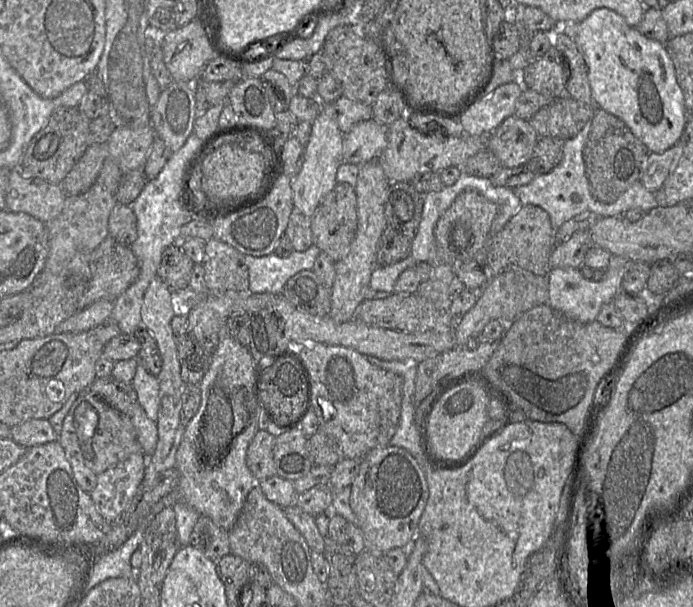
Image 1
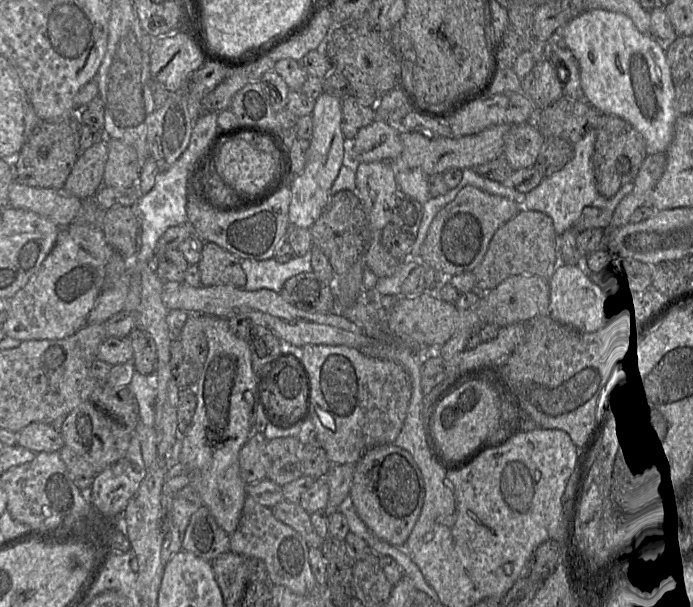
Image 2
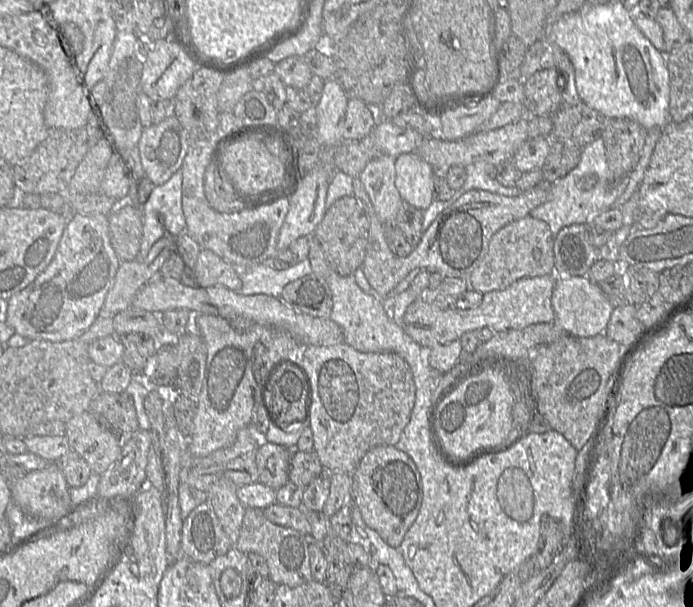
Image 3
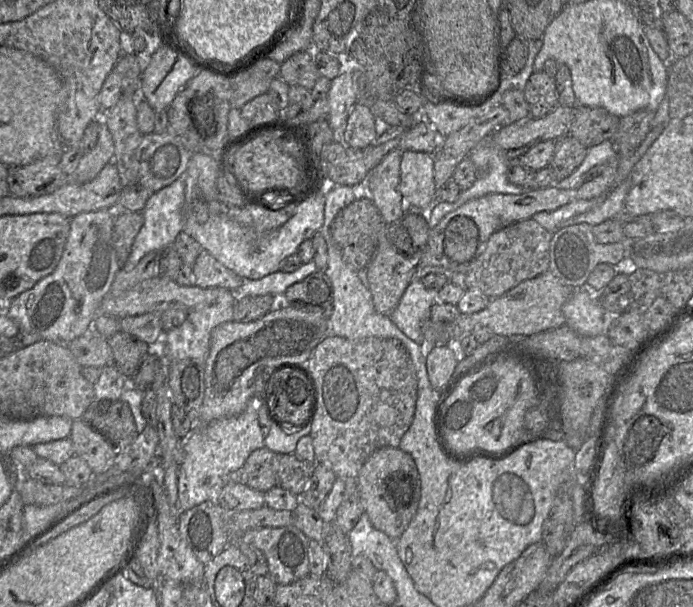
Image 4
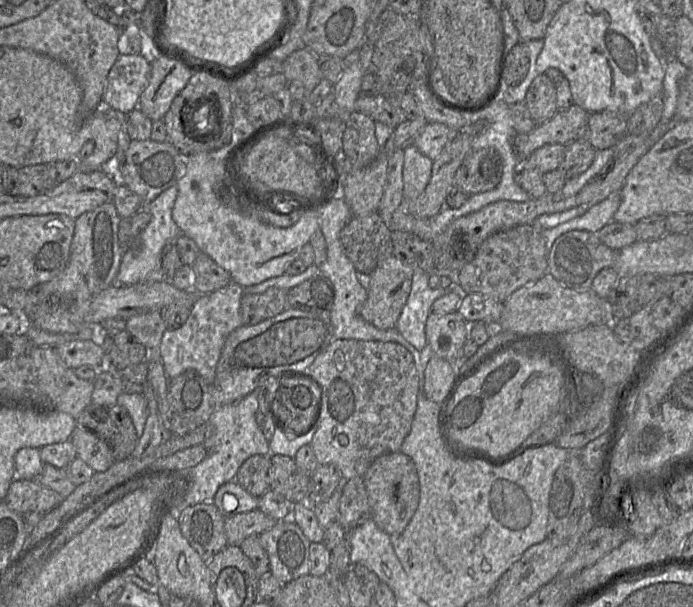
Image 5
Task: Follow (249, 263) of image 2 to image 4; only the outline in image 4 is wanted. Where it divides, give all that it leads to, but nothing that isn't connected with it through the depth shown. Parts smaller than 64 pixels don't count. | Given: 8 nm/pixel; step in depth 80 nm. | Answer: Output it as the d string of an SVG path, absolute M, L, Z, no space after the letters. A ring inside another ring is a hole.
M310 261L306 264L302 264L294 272L286 273L276 271L257 280L242 278L242 285L232 292L236 301L237 298L266 294L281 299L290 285L302 281L317 270L315 262Z

